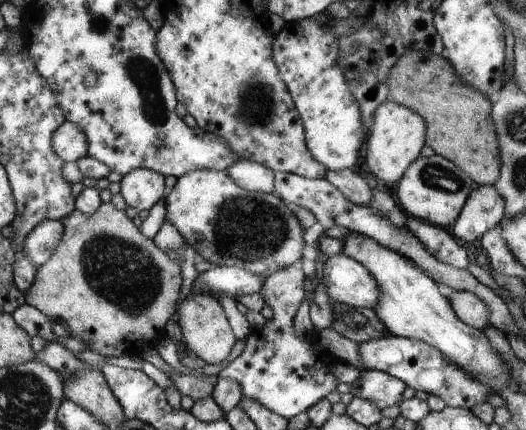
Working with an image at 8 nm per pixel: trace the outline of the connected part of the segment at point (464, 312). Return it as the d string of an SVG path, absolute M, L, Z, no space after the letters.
M454 290L448 301L453 305L457 317L468 326L478 330L484 330L488 327L491 310L476 295Z

